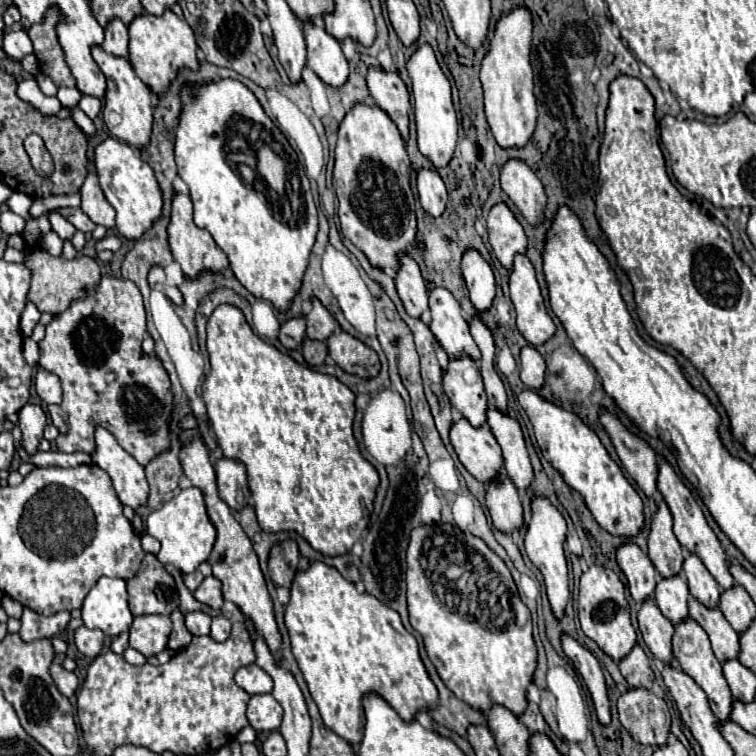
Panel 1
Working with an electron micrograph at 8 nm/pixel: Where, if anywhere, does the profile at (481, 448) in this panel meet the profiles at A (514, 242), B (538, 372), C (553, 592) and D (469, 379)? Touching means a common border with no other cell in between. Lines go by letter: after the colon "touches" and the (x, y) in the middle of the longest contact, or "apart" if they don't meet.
A: apart
B: apart
C: apart
D: touches (471, 423)

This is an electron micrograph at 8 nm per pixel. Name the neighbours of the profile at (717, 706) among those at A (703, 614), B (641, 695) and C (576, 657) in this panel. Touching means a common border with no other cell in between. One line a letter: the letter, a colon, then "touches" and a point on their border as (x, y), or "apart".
A: touches (708, 638)
B: apart
C: apart

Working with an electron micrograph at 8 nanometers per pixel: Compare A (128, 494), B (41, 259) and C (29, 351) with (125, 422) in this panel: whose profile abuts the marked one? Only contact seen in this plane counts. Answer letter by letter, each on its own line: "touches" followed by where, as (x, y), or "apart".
A: touches (117, 442)
B: touches (80, 298)
C: touches (38, 354)

